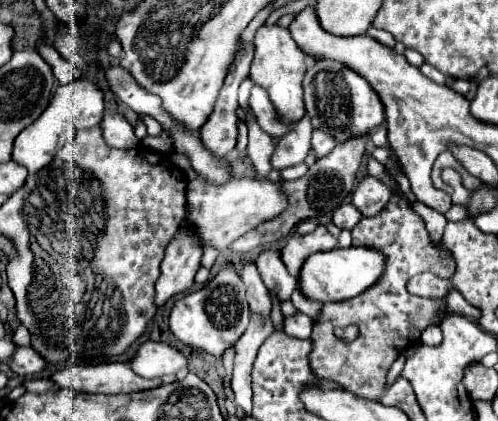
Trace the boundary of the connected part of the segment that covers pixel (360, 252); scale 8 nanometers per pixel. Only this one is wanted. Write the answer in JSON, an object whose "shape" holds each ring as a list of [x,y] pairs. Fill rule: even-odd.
{"shape":[[[347,247],[319,251],[305,259],[299,271],[299,289],[301,293],[317,303],[337,303],[351,299],[371,287],[383,273],[383,255],[377,249],[367,247]]]}

